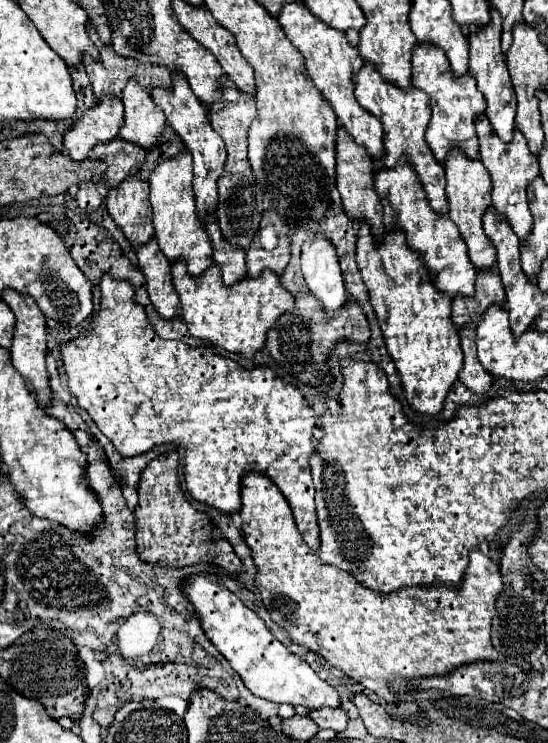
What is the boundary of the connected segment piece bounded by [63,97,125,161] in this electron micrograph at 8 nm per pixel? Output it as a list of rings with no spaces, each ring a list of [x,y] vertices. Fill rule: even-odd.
[[[103,97],[63,135],[63,145],[73,161],[89,157],[95,145],[109,143],[123,127],[123,105],[119,97]]]

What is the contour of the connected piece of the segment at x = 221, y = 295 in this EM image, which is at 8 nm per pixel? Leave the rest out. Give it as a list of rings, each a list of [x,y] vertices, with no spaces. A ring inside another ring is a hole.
[[[213,263],[203,277],[191,277],[183,265],[173,265],[173,287],[181,301],[181,319],[185,321],[191,337],[213,343],[215,347],[253,359],[263,349],[267,331],[275,321],[293,307],[293,297],[283,289],[279,277],[265,269],[257,279],[241,279],[237,285],[227,287],[219,277],[219,267]]]

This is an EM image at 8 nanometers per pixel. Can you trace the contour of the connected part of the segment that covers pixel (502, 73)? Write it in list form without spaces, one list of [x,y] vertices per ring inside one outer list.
[[[491,9],[491,21],[487,27],[483,29],[475,29],[475,25],[471,25],[471,33],[469,33],[469,75],[477,81],[479,91],[485,95],[487,99],[487,109],[485,115],[491,121],[491,127],[495,129],[495,133],[499,135],[501,141],[511,141],[513,131],[515,131],[515,109],[517,109],[517,101],[515,101],[515,91],[505,67],[505,61],[501,57],[501,21],[499,21],[499,13],[495,13],[495,9]]]

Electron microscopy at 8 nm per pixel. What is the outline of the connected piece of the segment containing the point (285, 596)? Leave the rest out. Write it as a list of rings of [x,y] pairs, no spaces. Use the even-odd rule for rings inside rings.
[[[247,473],[241,485],[243,507],[239,511],[243,519],[243,537],[253,553],[257,565],[257,587],[261,591],[263,603],[271,619],[287,629],[293,643],[299,643],[321,657],[325,657],[333,667],[341,669],[363,687],[377,693],[385,703],[399,705],[399,693],[393,691],[393,679],[401,679],[409,685],[415,679],[425,677],[445,677],[455,669],[461,669],[475,661],[501,661],[503,655],[491,645],[491,619],[497,613],[495,601],[503,591],[503,581],[499,567],[485,557],[479,549],[471,551],[471,563],[463,575],[463,589],[401,589],[399,593],[379,595],[371,589],[361,587],[355,577],[343,573],[341,569],[331,569],[321,563],[317,553],[305,545],[301,533],[295,527],[289,503],[283,499],[281,491],[261,473]],[[283,603],[291,603],[289,613],[283,619]]]

